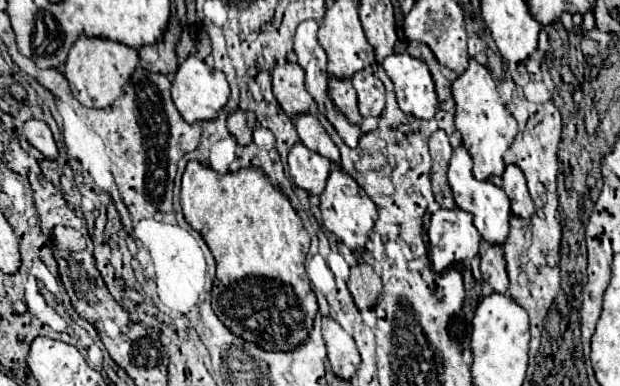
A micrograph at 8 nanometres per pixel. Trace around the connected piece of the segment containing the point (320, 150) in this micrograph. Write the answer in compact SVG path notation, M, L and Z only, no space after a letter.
M313 114L297 116L295 126L297 126L301 142L309 150L325 156L329 162L339 166L339 148L333 144L333 140L329 138L329 134L323 130L323 126L319 124L319 120Z

